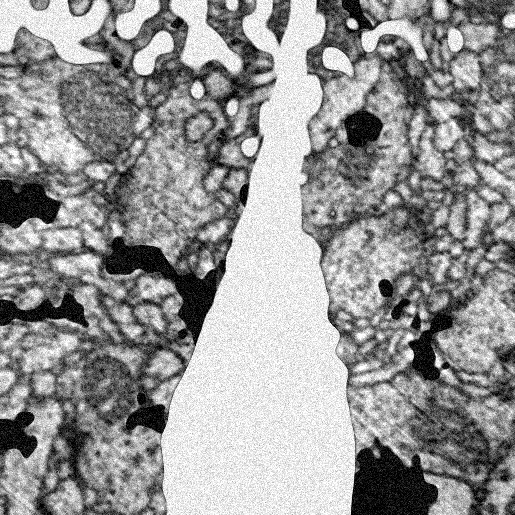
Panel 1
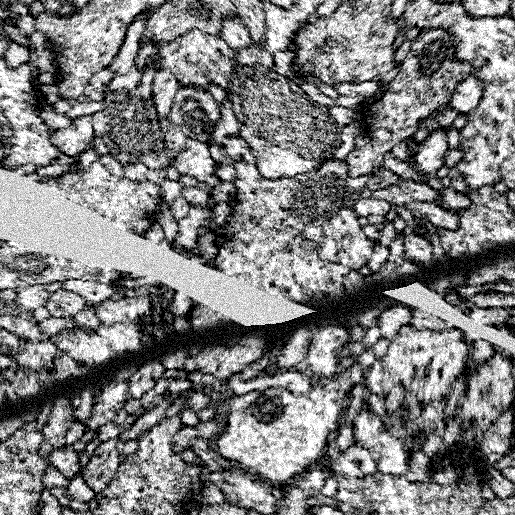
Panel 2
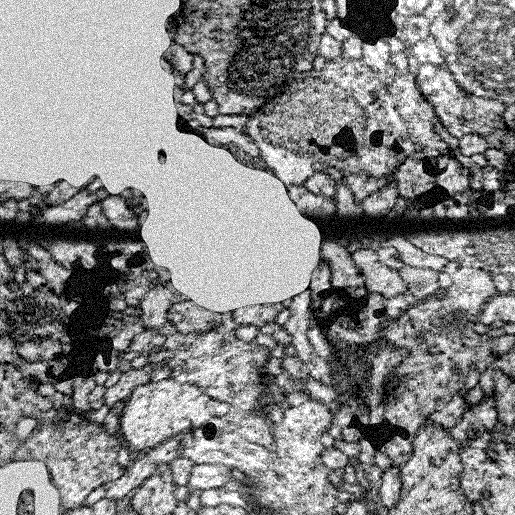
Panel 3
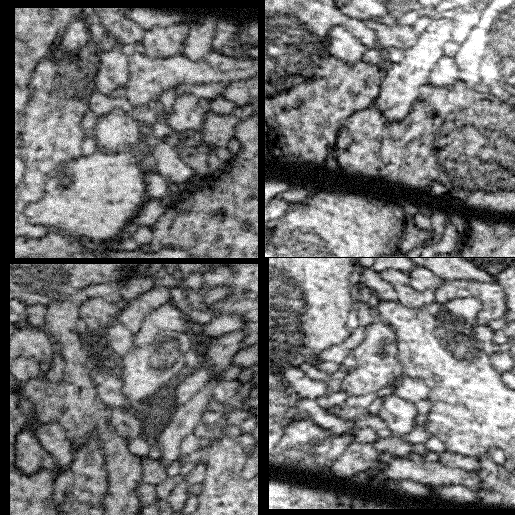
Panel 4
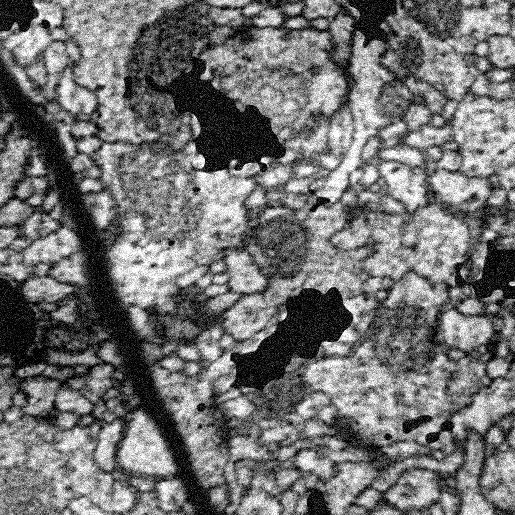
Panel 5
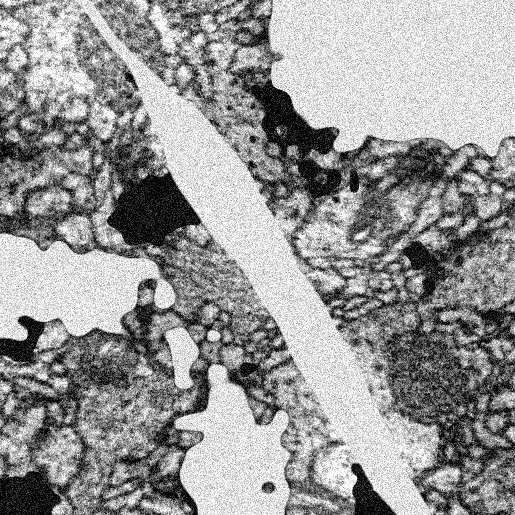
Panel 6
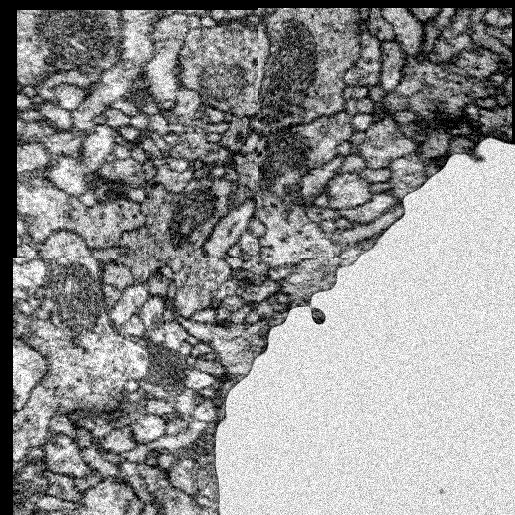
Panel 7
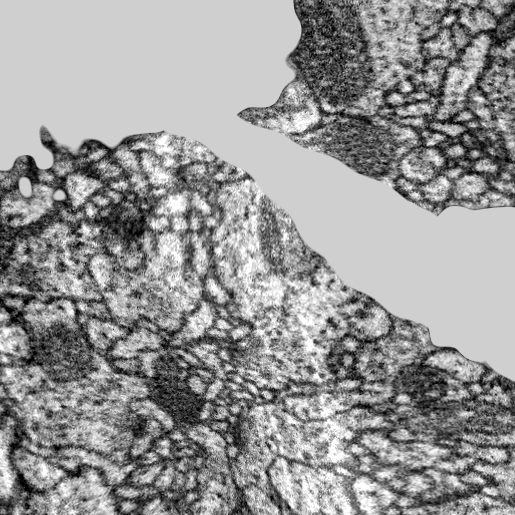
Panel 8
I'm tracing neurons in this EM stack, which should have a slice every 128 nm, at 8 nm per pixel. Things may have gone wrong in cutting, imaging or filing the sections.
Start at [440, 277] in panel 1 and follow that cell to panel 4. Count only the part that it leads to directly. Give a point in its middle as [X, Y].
[360, 458]

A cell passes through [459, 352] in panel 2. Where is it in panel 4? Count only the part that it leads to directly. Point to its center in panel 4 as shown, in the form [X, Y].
[188, 114]

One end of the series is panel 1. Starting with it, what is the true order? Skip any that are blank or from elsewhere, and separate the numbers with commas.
1, 6, 7, 5, 8, 3, 4, 2

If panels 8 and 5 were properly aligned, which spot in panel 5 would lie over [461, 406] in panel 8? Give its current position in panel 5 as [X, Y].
[67, 323]

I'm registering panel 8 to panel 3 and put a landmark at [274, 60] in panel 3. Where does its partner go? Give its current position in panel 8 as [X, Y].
[320, 55]

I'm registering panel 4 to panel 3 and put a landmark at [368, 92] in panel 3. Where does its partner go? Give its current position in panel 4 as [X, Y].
[422, 111]

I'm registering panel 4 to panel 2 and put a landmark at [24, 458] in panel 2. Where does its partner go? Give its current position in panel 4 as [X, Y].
[90, 514]

